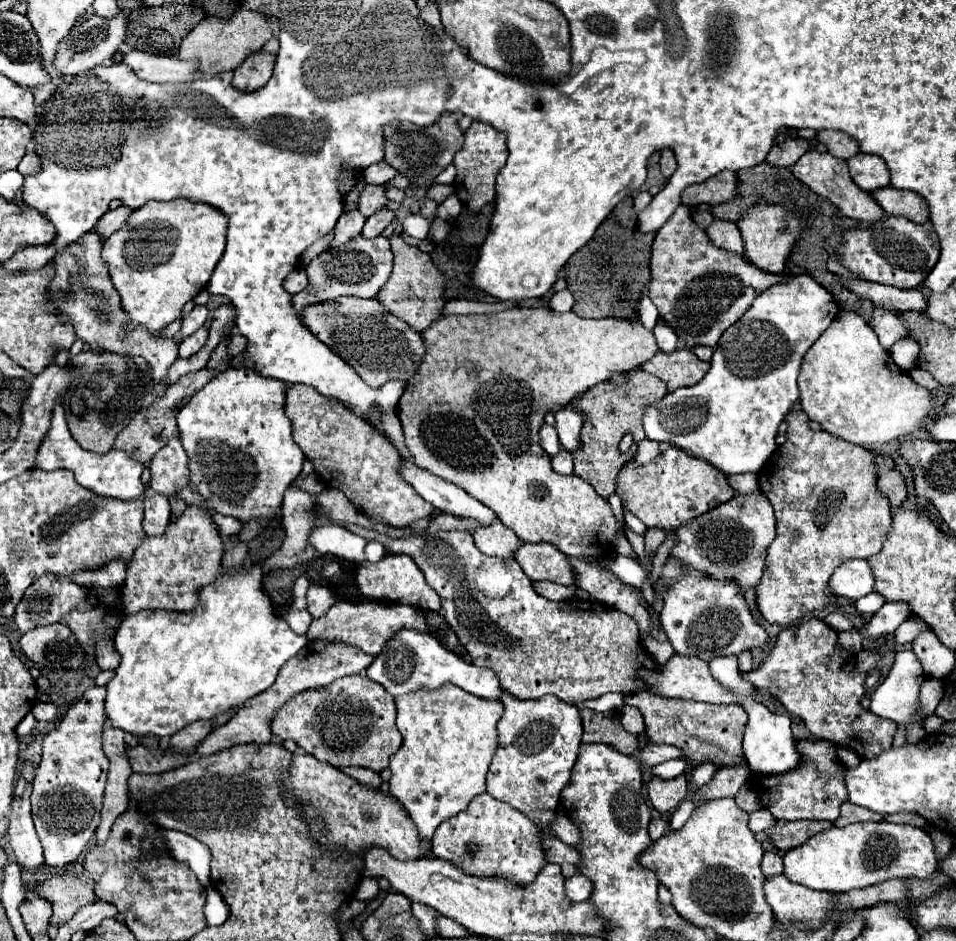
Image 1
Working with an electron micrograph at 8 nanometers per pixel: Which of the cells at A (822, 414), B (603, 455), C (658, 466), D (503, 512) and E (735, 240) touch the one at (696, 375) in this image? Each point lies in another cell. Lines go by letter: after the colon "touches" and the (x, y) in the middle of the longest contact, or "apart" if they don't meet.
A: apart
B: touches (655, 377)
C: apart
D: touches (649, 358)
E: apart

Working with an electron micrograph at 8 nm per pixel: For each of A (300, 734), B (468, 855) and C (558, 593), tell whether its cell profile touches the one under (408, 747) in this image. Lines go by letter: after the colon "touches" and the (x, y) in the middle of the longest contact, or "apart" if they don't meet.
A: touches (398, 732)
B: touches (452, 815)
C: apart

